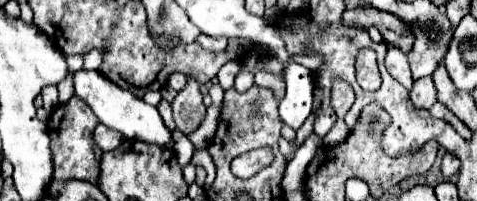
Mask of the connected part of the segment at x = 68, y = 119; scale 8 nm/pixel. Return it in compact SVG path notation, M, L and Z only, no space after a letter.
M71 98L67 104L61 106L61 116L57 116L57 128L49 128L51 134L51 156L53 156L53 178L59 180L87 180L95 184L99 176L99 154L103 150L93 142L93 130L99 124L93 112L89 112L87 104L79 98Z

